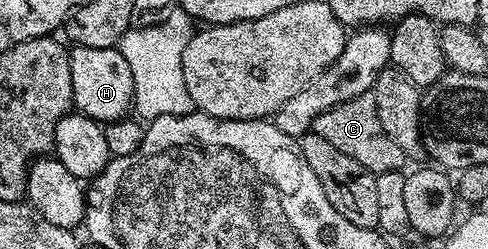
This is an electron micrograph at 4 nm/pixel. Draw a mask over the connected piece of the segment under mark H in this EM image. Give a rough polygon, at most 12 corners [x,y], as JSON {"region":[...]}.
{"region":[[74,46],[74,108],[100,123],[135,104],[118,48]]}

